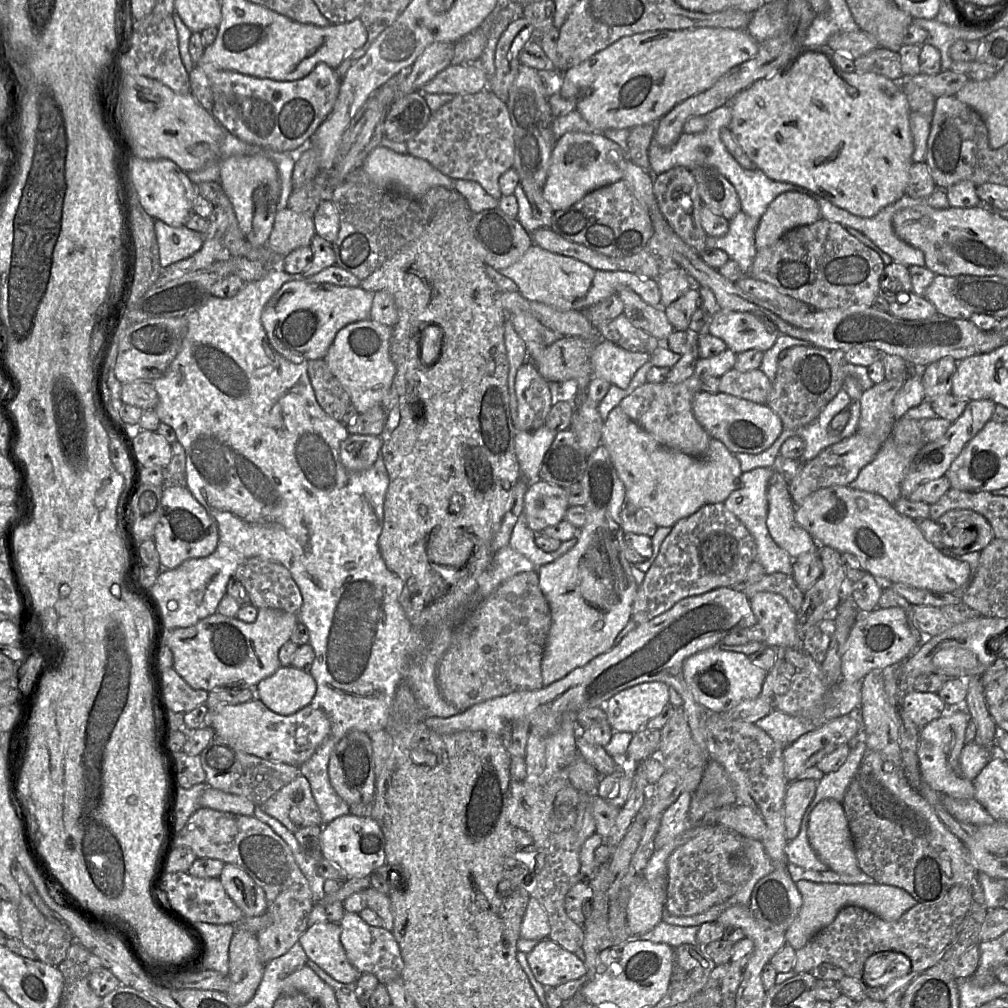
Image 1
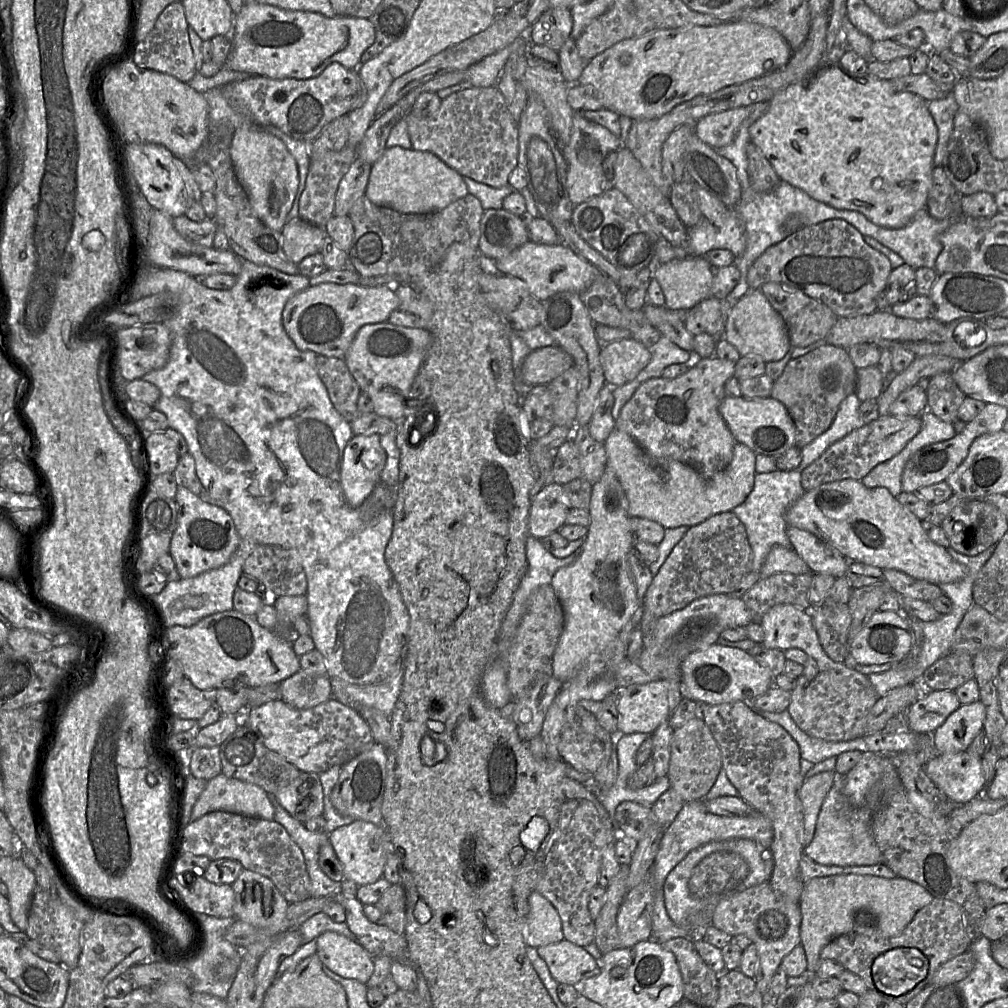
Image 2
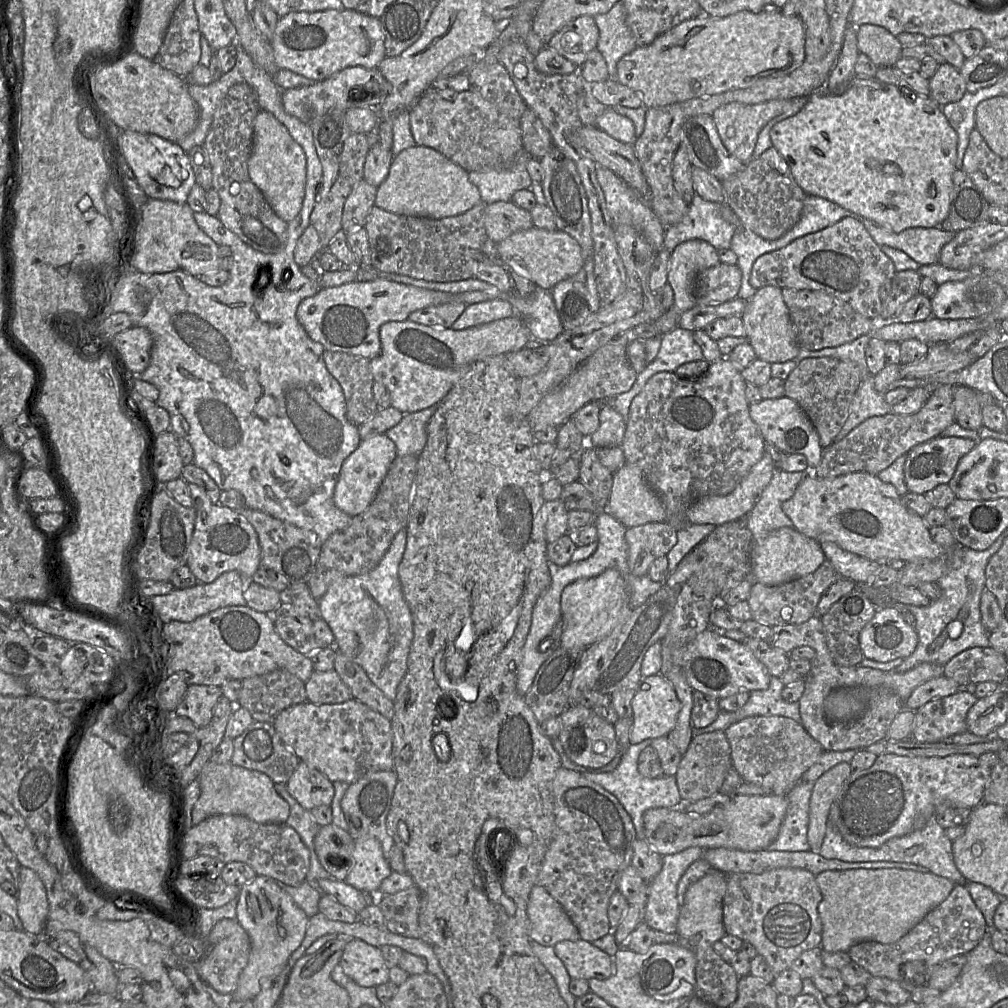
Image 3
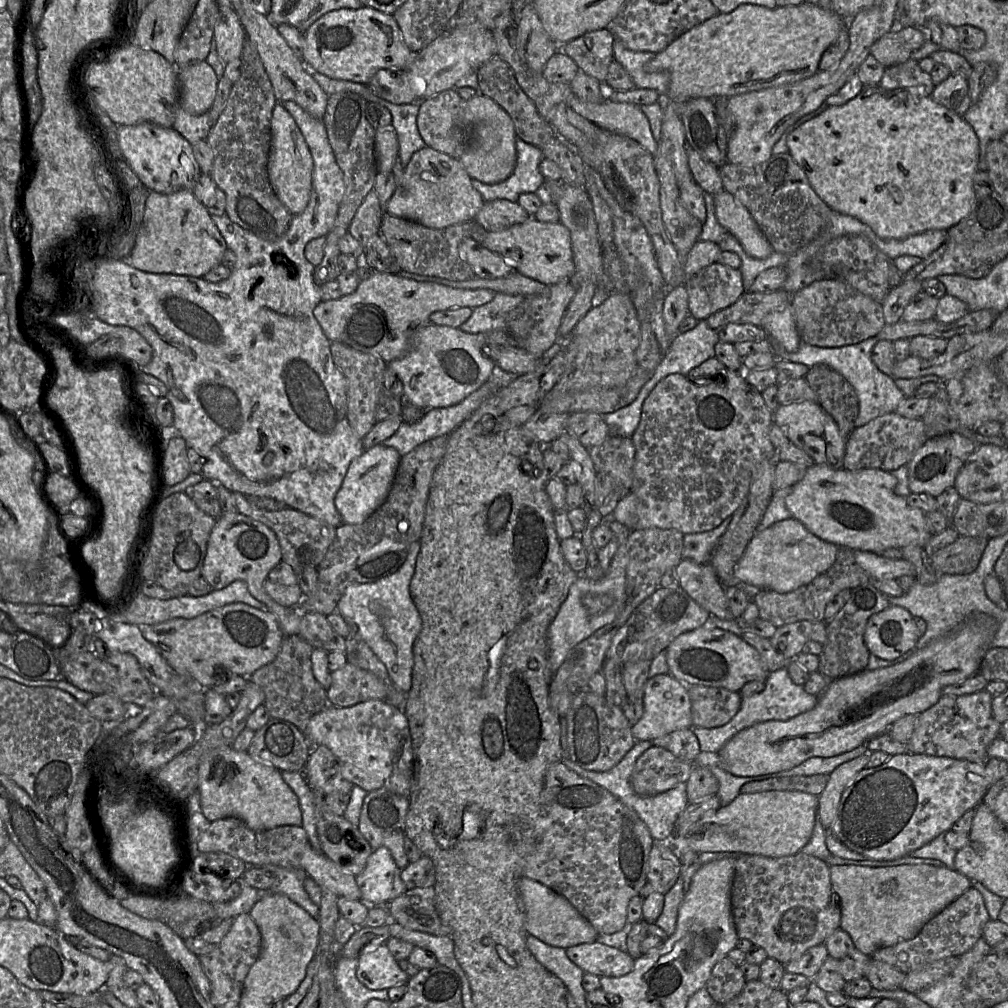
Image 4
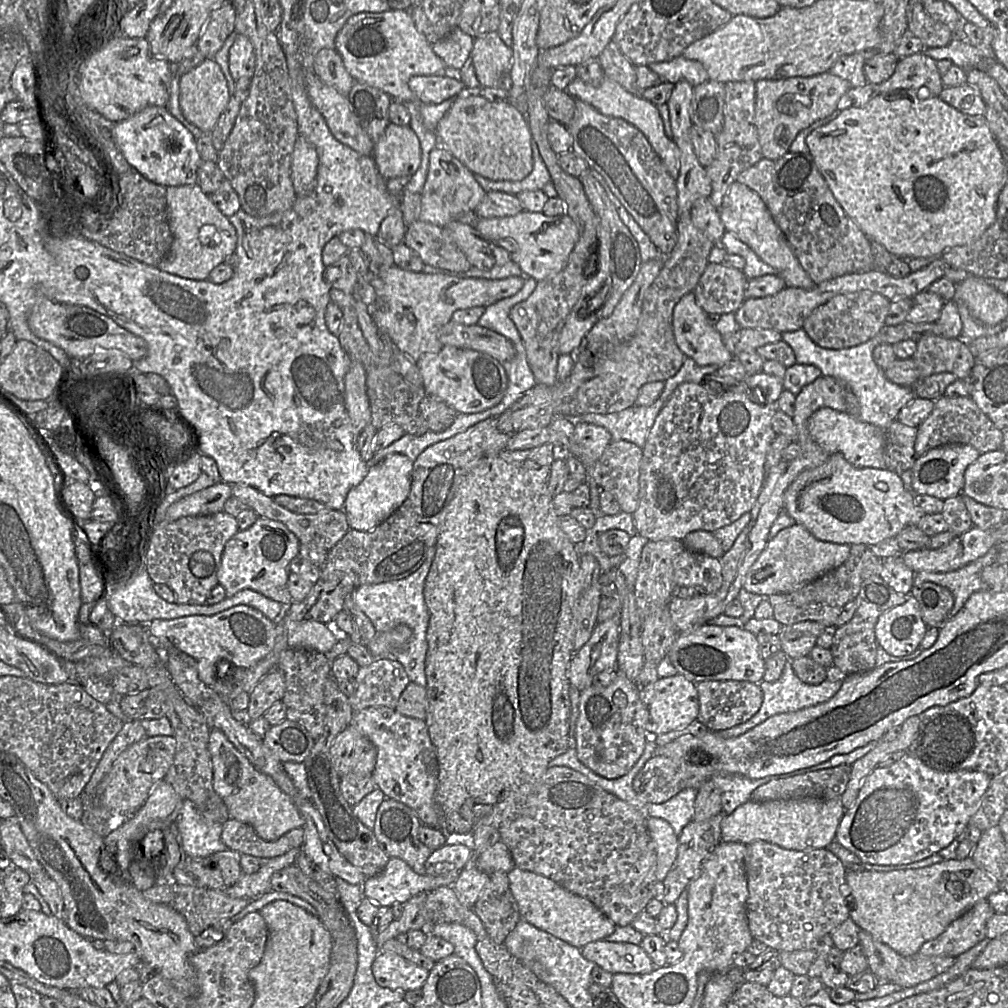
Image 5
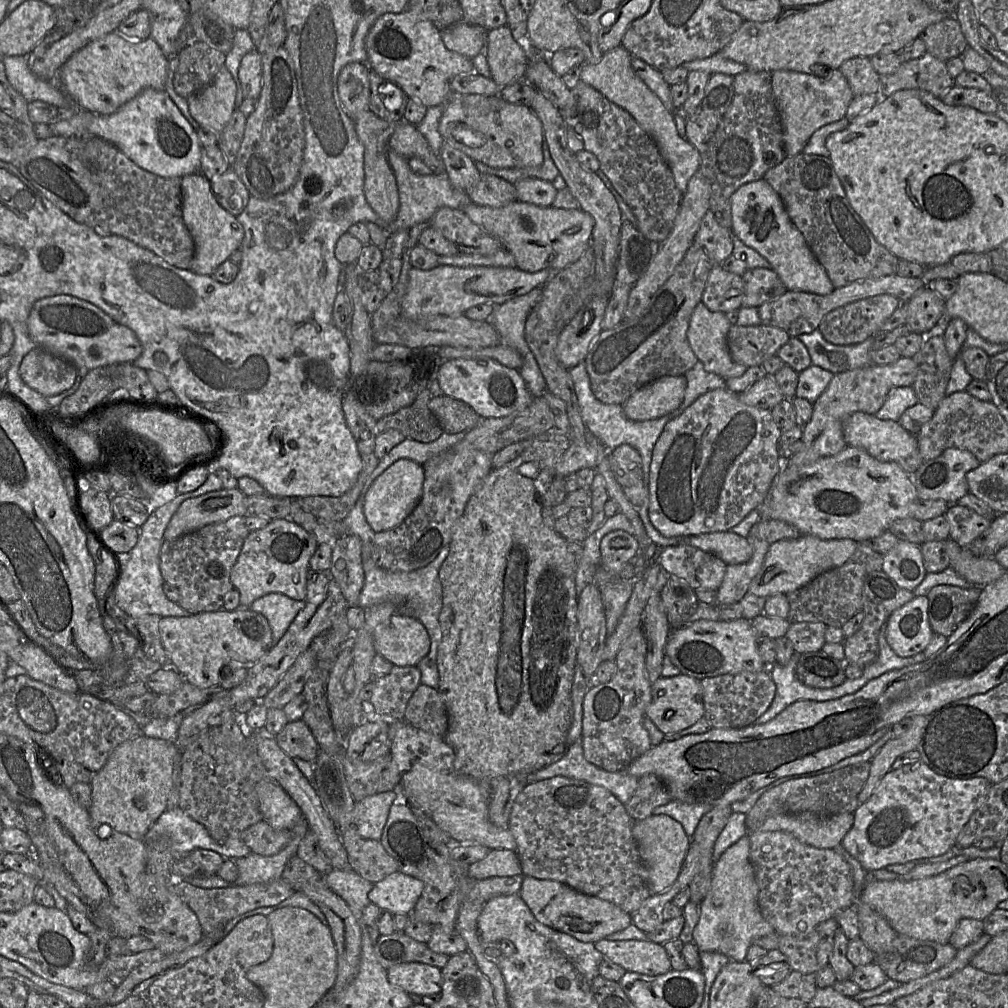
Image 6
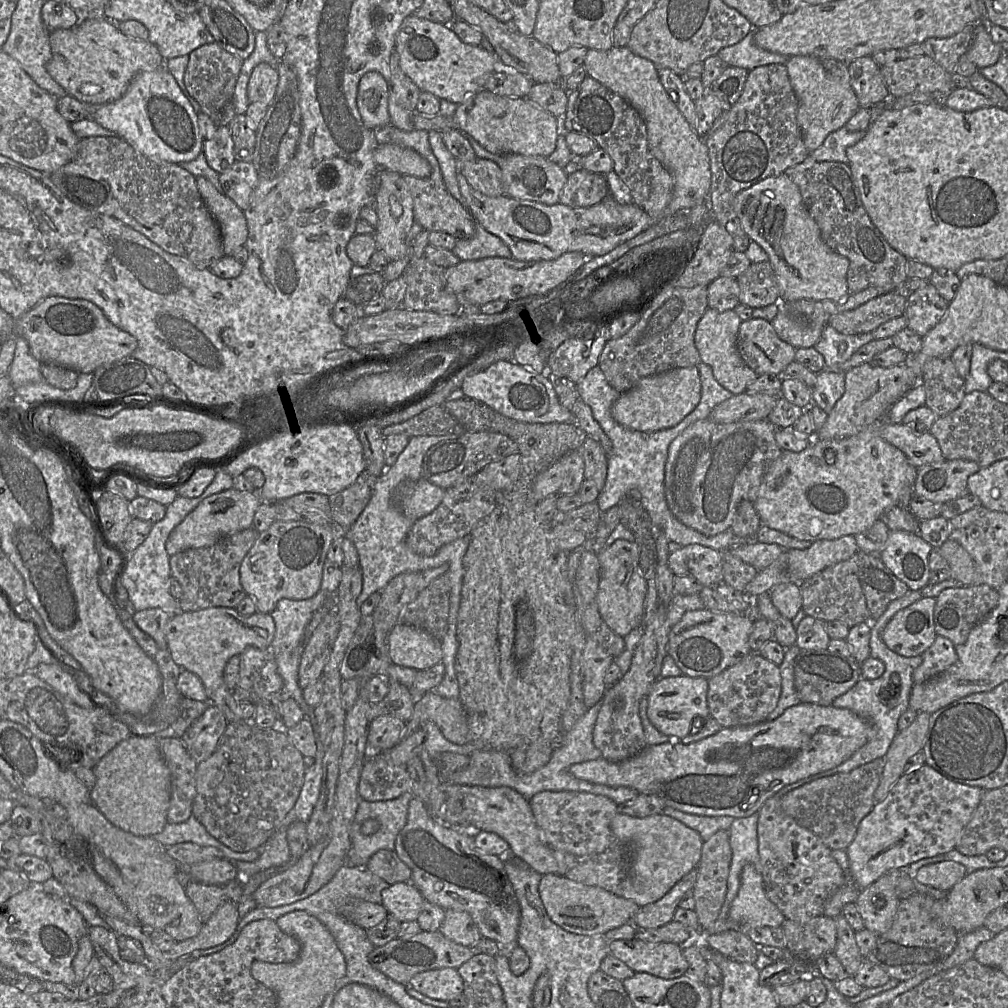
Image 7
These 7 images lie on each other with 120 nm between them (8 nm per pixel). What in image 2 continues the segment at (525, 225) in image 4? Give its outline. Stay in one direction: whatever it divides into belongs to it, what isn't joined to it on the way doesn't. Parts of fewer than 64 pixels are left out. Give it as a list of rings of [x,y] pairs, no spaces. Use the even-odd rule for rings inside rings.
[[[526,241],[509,255],[496,260],[496,267],[505,275],[512,275],[525,282],[530,293],[544,301],[557,292],[583,293],[595,277],[598,269],[562,243],[548,245]]]

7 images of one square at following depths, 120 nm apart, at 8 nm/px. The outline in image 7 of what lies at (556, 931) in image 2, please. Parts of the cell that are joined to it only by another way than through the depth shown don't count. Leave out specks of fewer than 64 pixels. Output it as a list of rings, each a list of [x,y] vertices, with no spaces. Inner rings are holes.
[[[553,874],[542,875],[539,894],[553,923],[567,932],[583,936],[605,935],[610,930],[630,923],[640,908],[635,902],[602,888]]]

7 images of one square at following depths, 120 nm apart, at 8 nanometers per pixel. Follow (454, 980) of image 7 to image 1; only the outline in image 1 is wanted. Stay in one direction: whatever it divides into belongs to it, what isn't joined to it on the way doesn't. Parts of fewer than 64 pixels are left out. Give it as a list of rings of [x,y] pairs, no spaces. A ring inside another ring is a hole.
[[[315,923],[307,927],[298,943],[303,947],[308,960],[332,978],[342,983],[355,983],[361,973],[347,959],[340,933],[338,923]]]

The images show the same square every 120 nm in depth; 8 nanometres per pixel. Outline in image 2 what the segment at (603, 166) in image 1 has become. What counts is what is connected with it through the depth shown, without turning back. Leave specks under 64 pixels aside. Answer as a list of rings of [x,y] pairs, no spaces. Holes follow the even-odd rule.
[[[581,111],[574,112],[571,137],[563,146],[563,156],[567,164],[566,188],[573,204],[580,204],[613,187],[612,179],[604,171],[603,161],[610,152],[623,146],[620,138],[610,130],[584,118]]]

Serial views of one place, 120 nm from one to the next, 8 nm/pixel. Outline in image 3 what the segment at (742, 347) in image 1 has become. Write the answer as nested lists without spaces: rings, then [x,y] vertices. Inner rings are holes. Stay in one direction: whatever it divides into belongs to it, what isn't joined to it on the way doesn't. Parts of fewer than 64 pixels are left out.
[[[767,286],[758,289],[747,300],[746,308],[740,318],[745,329],[745,339],[753,348],[757,359],[772,364],[784,363],[796,358],[800,347],[780,288]]]

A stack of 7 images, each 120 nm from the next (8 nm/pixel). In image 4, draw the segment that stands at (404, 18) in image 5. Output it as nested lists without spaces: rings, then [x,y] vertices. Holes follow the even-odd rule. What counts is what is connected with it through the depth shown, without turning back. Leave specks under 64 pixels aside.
[[[369,7],[328,12],[302,34],[303,62],[313,73],[336,80],[367,85],[378,70],[405,70],[417,55],[405,45],[393,15]]]

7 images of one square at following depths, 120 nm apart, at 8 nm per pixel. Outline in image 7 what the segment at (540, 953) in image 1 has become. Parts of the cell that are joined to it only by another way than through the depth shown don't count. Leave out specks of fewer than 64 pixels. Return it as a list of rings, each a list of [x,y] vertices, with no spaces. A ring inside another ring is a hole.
[[[642,940],[609,941],[610,955],[625,963],[635,973],[648,973],[663,979],[683,976],[688,963],[682,946],[673,943],[653,943]]]

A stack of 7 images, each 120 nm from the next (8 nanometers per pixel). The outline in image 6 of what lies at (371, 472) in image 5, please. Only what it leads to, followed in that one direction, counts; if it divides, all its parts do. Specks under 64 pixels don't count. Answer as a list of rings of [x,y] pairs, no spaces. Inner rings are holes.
[[[409,459],[395,461],[380,474],[363,496],[363,513],[371,529],[380,533],[401,524],[418,504],[423,481],[423,467]]]

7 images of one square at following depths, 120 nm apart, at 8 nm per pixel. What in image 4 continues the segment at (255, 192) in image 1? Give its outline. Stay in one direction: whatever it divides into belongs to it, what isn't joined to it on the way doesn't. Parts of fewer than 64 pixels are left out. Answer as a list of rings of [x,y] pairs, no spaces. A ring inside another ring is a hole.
[[[277,103],[271,118],[271,145],[267,172],[275,194],[292,215],[300,214],[309,203],[313,169],[313,158],[300,129],[289,112]]]

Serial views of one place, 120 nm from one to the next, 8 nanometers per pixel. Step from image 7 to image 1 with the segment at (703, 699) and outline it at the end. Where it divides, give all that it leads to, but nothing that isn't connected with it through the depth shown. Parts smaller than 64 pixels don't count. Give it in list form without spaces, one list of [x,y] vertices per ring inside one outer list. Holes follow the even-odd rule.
[[[646,682],[622,690],[604,705],[606,720],[614,731],[637,733],[670,705],[670,687],[663,682]]]

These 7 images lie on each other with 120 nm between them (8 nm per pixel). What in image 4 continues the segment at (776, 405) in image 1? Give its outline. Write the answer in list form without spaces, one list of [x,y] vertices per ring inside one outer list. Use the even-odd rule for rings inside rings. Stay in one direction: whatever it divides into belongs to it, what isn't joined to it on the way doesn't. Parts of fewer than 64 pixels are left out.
[[[825,364],[810,367],[804,379],[816,394],[817,403],[835,420],[840,433],[847,437],[855,428],[854,422],[859,414],[859,400],[853,386],[842,374]]]

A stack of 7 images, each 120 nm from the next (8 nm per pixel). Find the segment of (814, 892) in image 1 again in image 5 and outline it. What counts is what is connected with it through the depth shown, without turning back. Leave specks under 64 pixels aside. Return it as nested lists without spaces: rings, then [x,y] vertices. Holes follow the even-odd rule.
[[[971,858],[944,860],[923,868],[889,872],[847,870],[845,878],[849,894],[847,901],[851,900],[849,917],[861,930],[870,933],[903,957],[917,953],[925,942],[937,938],[954,920],[978,901],[1002,890],[999,880],[978,866]]]

